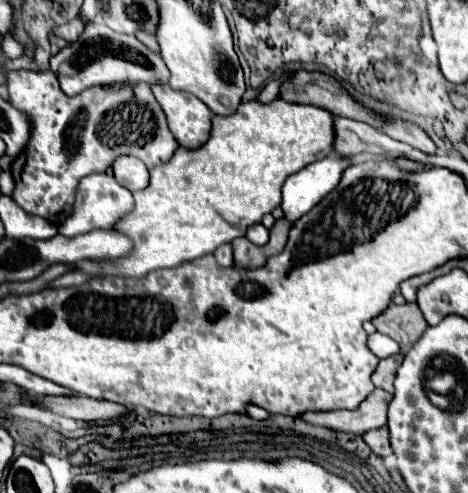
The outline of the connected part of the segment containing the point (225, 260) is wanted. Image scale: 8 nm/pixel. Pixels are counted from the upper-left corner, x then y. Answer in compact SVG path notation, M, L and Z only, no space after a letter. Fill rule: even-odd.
M230 244L220 246L220 248L214 252L214 256L216 256L216 262L218 262L222 268L228 268L228 266L234 264L234 262L232 262L232 246L230 246Z

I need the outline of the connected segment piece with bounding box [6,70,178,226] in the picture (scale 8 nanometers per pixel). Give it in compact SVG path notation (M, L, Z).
M10 70L6 72L6 86L10 92L10 102L22 112L26 112L34 124L32 138L26 150L12 160L10 174L16 182L12 198L28 214L42 216L56 226L60 226L64 218L70 216L72 206L74 206L74 192L80 178L96 174L96 172L106 172L112 166L112 162L124 154L136 156L148 168L154 168L168 162L178 148L176 138L168 130L166 116L160 104L156 102L156 98L152 96L152 90L148 84L136 84L136 88L120 86L120 84L110 86L110 88L94 86L76 96L66 96L60 90L59 82L52 70Z

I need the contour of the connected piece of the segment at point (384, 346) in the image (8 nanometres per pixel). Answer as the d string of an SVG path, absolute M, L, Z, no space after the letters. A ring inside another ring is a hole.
M380 332L370 334L366 344L368 344L368 350L372 354L376 354L378 358L388 358L388 356L394 356L394 354L400 352L400 346L392 338L388 338L388 336L380 334Z

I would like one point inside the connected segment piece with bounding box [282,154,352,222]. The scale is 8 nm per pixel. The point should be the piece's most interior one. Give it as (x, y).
(303, 190)

